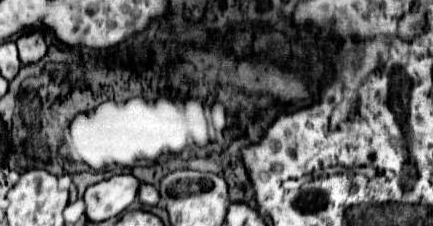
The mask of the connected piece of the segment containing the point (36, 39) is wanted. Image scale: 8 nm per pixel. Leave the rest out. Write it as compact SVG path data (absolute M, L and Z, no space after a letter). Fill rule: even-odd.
M31 31L17 39L19 47L19 59L21 63L33 63L39 61L47 53L47 43L43 31Z

